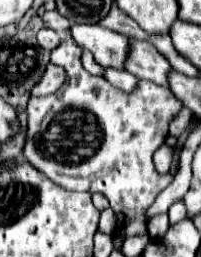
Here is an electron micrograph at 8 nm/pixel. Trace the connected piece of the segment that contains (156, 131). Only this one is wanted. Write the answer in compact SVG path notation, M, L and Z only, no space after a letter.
M69 32L67 40L51 52L51 64L59 64L65 70L67 88L61 90L59 102L51 106L27 108L27 132L23 146L27 162L65 190L105 194L117 216L117 234L125 237L148 234L147 218L143 216L143 212L173 180L173 176L159 174L153 168L153 152L165 142L169 134L169 120L183 106L179 104L179 100L175 100L169 88L167 92L131 92L131 96L127 96L125 92L119 92L119 88L111 86L105 78L87 74L81 66L79 46L69 38Z

